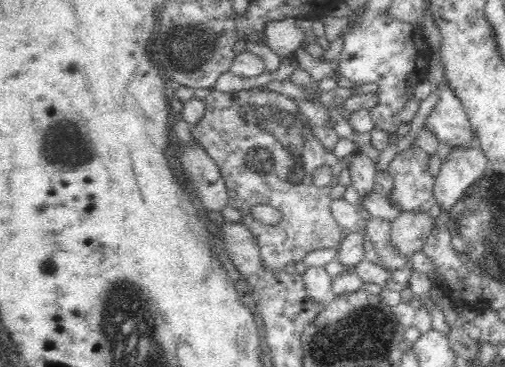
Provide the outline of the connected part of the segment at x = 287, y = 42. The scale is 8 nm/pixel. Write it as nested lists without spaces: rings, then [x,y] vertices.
[[[288,17],[286,20],[268,20],[266,38],[267,46],[277,54],[280,60],[294,54],[293,49],[302,47],[301,42],[306,41],[302,31],[296,27],[294,17]]]

